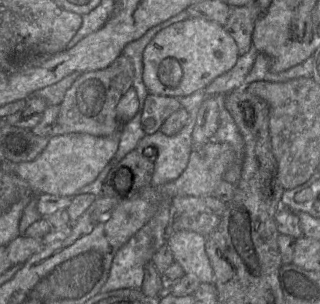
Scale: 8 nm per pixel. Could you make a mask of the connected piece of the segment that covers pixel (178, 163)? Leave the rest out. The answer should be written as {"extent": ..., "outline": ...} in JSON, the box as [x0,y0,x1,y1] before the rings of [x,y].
{"extent":[136,110,198,187],"outline":[[[198,110],[188,112],[189,119],[187,124],[176,135],[167,136],[163,134],[161,130],[159,130],[151,135],[146,134],[136,146],[136,149],[142,153],[144,153],[144,150],[148,147],[154,147],[157,149],[156,154],[152,154],[150,151],[151,154],[150,156],[154,155],[154,157],[156,157],[151,182],[151,185],[153,185],[154,187],[159,187],[163,184],[166,184],[177,179],[183,173],[183,171],[186,169],[188,165],[190,153],[193,150],[192,132],[196,123]]]}

